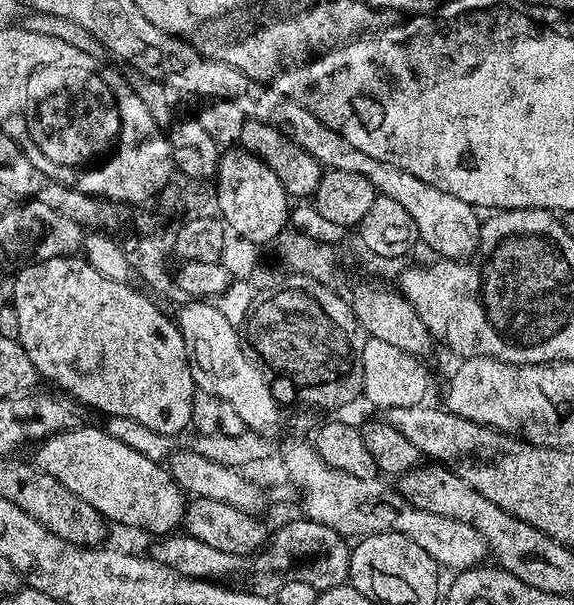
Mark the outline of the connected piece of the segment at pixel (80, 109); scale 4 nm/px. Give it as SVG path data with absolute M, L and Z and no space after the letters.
M50 64L38 67L28 78L20 109L29 135L41 154L58 166L78 168L115 145L120 128L118 106L95 69Z

